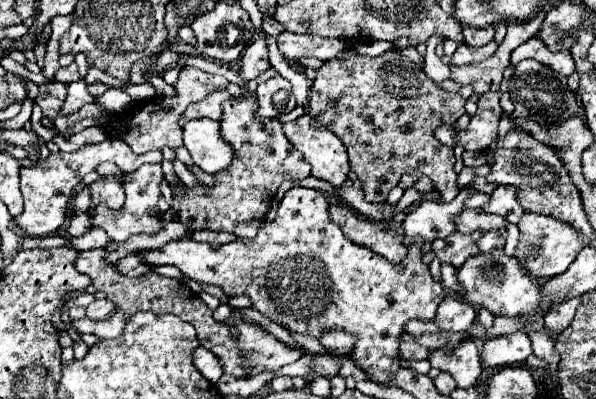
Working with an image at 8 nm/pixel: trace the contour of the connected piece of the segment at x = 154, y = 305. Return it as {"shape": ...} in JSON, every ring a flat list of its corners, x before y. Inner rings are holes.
{"shape":[[104,249,82,251,82,253,78,253,74,267,78,271,86,273,88,277,92,277,92,285,96,289,104,291,108,295,108,299,118,305,118,309,110,321,98,321,98,323,90,321,90,319,76,321,74,327,78,333,92,333,100,339,114,339,114,337,122,335,122,325,126,323,126,319,130,315,134,315,138,311,152,311,152,313,172,313,172,315,182,317,182,321,192,323,196,333,198,333,200,345,206,347,208,351,212,351,224,363,224,373,234,375,234,377,252,377,252,375,258,375,262,371,276,371,288,363,298,361,304,355,300,349,282,343,280,339,276,339,268,331,264,331,262,327,252,325,248,321,242,321,238,313,232,313,228,323,216,323,208,305,196,293,192,293,192,289,186,283,182,283,180,279,162,277,162,275,152,273,152,271,144,273,136,279,130,279,130,277,118,273,116,267,104,259,104,253,106,253],[230,325,238,327,242,339,234,339,230,335]]}

